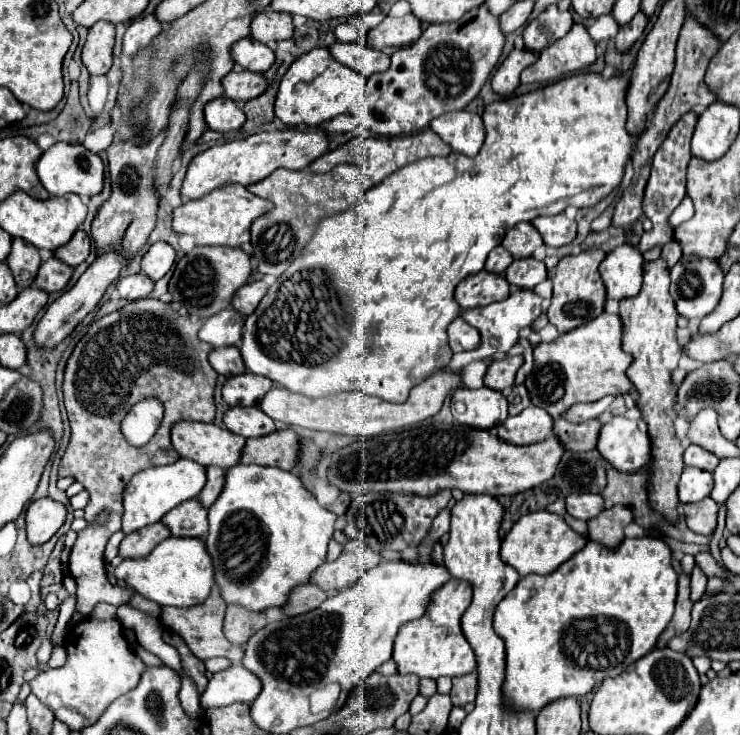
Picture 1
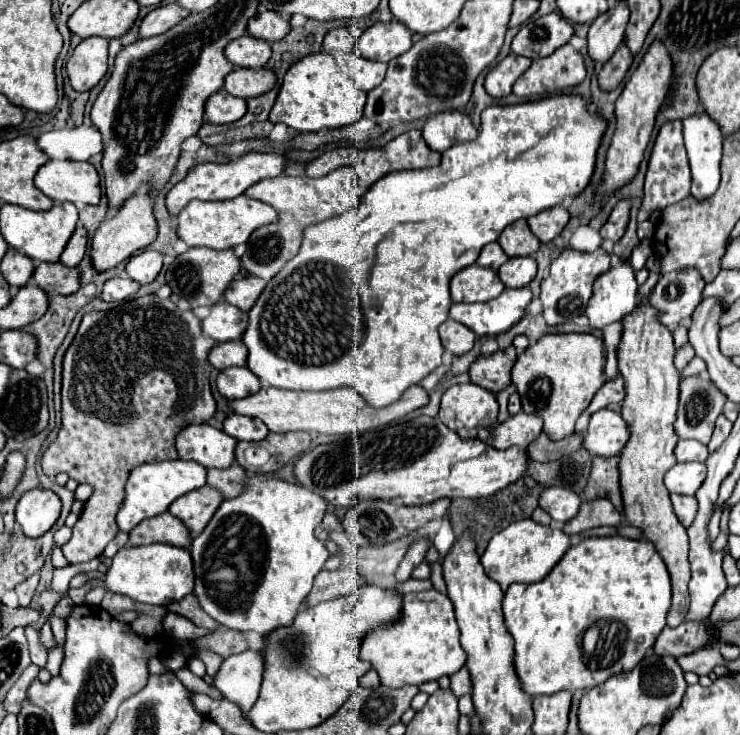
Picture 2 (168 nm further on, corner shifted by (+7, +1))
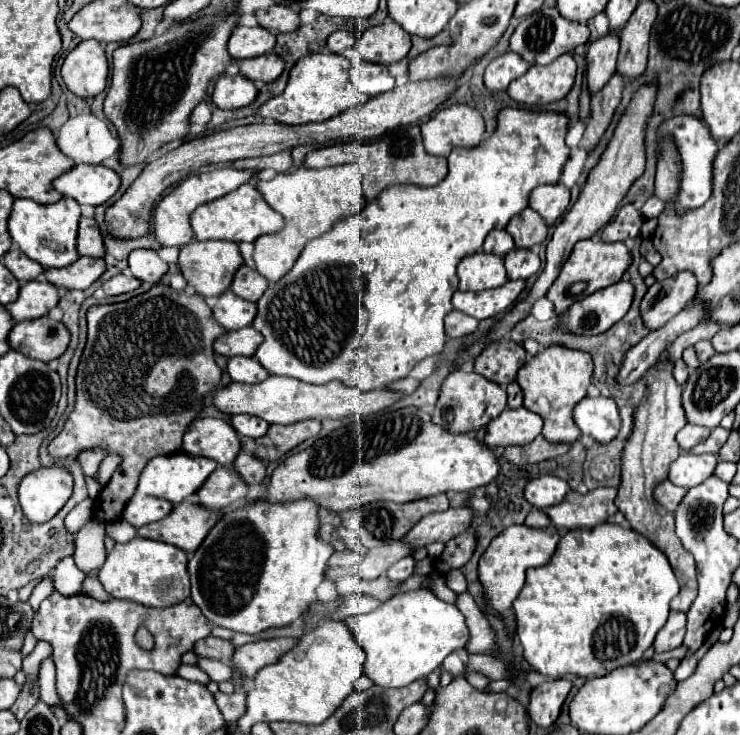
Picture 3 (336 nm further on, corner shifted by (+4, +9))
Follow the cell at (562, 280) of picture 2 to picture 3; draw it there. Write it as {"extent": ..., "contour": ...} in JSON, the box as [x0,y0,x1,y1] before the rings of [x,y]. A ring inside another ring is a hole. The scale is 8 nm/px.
{"extent":[547,240,631,314],"contour":[[[593,240],[577,242],[567,264],[563,264],[559,278],[547,292],[547,298],[553,302],[555,312],[563,314],[575,300],[583,300],[583,296],[591,296],[601,288],[617,284],[623,278],[629,264],[631,264],[631,252],[623,242],[613,242],[613,244],[593,242]]]}

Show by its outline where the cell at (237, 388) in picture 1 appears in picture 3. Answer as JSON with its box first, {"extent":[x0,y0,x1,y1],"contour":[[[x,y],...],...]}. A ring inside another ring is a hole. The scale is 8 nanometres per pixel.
{"extent":[227,356,269,384],"contour":[[[233,356],[229,358],[227,372],[233,382],[245,382],[245,384],[255,384],[263,382],[269,372],[259,364],[255,356]]]}

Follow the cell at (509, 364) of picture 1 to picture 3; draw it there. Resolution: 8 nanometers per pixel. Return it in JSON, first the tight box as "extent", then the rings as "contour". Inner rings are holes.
{"extent":[475,338,525,388],"contour":[[[503,338],[483,348],[483,352],[475,358],[475,372],[505,388],[515,380],[517,370],[525,364],[525,360],[525,348],[513,340]]]}

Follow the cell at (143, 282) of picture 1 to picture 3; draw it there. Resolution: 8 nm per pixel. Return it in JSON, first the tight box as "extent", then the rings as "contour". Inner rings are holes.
{"extent":[103,274,141,296],"contour":[[[117,274],[113,276],[111,280],[107,280],[103,284],[103,290],[107,296],[119,296],[119,294],[125,294],[125,292],[131,292],[135,288],[139,288],[141,282],[129,274]]]}

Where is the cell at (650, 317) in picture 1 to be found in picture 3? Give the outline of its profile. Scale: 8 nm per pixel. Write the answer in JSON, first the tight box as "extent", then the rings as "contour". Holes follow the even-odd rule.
{"extent":[615,362,697,612],"contour":[[[659,362],[655,368],[651,368],[647,376],[649,386],[649,398],[643,400],[635,408],[635,428],[623,448],[623,466],[621,466],[621,486],[615,498],[617,508],[623,512],[627,522],[633,530],[647,536],[667,558],[673,566],[673,572],[681,584],[681,592],[671,600],[671,610],[687,612],[697,596],[697,580],[695,580],[695,562],[691,556],[687,556],[685,548],[681,548],[679,538],[675,536],[675,516],[671,512],[663,512],[653,502],[653,486],[659,484],[659,480],[667,478],[669,464],[681,454],[681,448],[675,440],[677,432],[687,424],[683,406],[681,406],[681,386],[671,376],[673,364]]]}

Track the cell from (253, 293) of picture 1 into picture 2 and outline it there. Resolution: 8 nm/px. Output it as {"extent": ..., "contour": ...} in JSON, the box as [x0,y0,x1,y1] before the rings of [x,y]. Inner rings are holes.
{"extent":[224,276,266,312],"contour":[[[256,276],[234,278],[224,292],[224,300],[230,302],[232,306],[240,308],[242,312],[248,312],[254,306],[254,302],[258,300],[264,286],[266,286],[266,282],[262,278],[256,278]]]}

